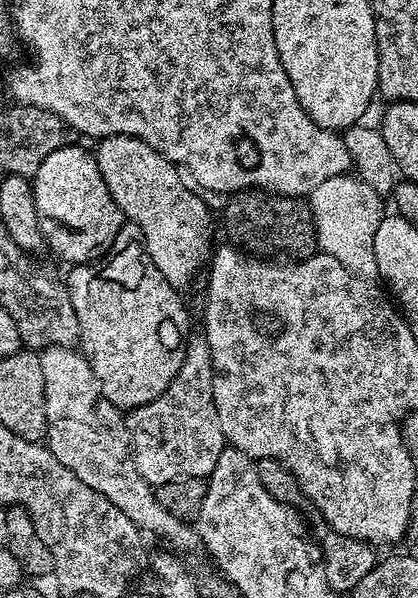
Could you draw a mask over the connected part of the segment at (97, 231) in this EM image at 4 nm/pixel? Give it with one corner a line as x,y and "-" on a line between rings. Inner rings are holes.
73,145
56,149
56,153
48,153
48,157
44,157
44,165
40,165
40,169
32,177
32,186
38,220
43,229
49,229
48,247
51,247
66,265
93,263
101,259
112,241
116,241
116,233
120,233
124,216
101,177
95,156
90,151
86,152
84,148

